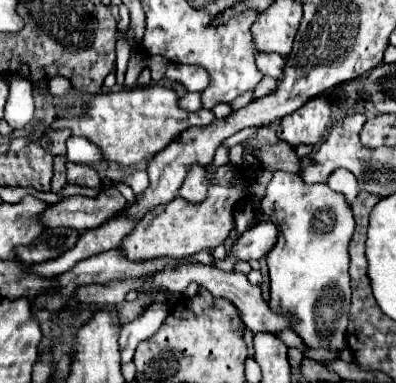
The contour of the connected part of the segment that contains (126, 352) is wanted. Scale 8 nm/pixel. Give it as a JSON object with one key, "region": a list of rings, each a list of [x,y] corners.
{"region":[[[153,302],[139,318],[135,318],[133,322],[121,326],[121,334],[119,334],[121,364],[131,362],[137,344],[147,340],[151,334],[155,334],[155,330],[159,330],[159,326],[165,320],[167,312],[169,312],[169,304],[167,302],[161,302],[161,304]]]}

